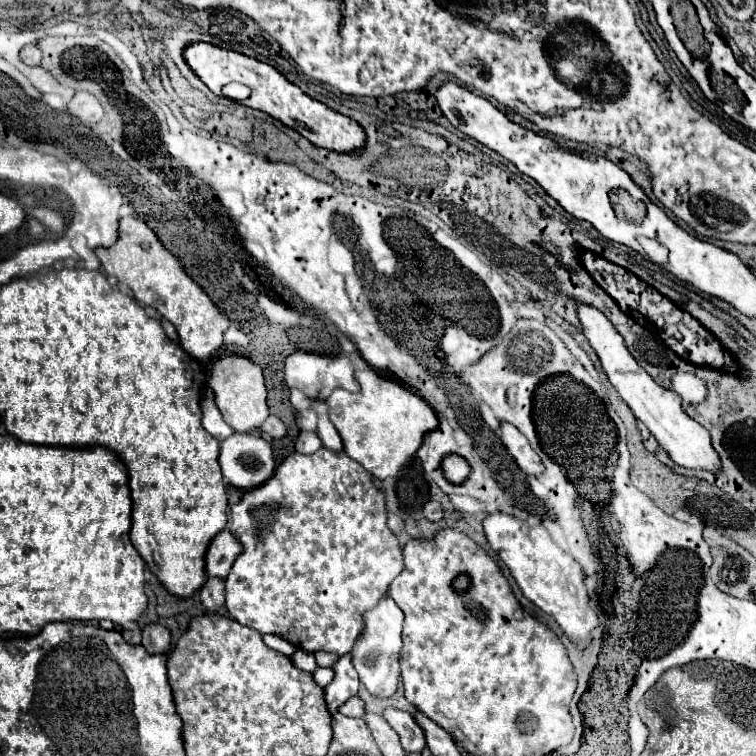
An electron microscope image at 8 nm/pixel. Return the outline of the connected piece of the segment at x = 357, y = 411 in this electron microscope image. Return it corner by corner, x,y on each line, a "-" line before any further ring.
373,369
357,371
355,379
361,385
359,393
335,389
325,401
329,405
331,421
343,439
343,451
367,471
373,471
377,479
395,477
417,453
425,433
439,425
437,415
417,393
377,375

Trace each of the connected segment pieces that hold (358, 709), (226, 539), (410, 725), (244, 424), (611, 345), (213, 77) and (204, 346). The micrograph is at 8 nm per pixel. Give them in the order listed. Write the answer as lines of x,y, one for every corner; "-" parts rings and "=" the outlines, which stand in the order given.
351,697
351,699
347,699
347,701
339,707
339,713
349,715
349,717
363,717
365,705
363,705
363,701
361,701
359,697
=
221,531
211,541
209,551
207,551
207,575
209,577
227,577
227,573
239,553
241,553
241,543
229,531
=
385,709
383,717
395,729
395,733
399,735
401,745
407,753
413,753
413,751
421,753
425,749
425,733
421,731
421,727
417,725
417,721
413,719
411,713
397,711
397,709
=
229,355
213,361
209,365
207,381
215,391
215,403
223,415
223,419
237,431
237,433
247,433
257,427
267,419
269,407
267,407
267,389
263,381
263,371
257,363
253,363
247,357
241,355
=
579,303
577,313
581,319
581,331
589,339
591,347
597,351
609,381
613,383
613,387
617,389
621,399
631,407
635,417
639,421
643,421
647,425
647,429
655,435
655,439
669,453
669,457
681,467
717,471
719,457
717,457
715,449
711,447
711,435
707,433
705,427
701,427
697,421
693,421
681,409
681,397
669,389
663,389
649,375
645,375
647,371
631,357
631,353
625,347
623,337
613,329
613,325
605,319
605,315
601,311
=
191,43
185,49
185,59
187,59
189,67
199,75
199,79
215,95
221,95
221,87
231,81
239,81
239,83
247,85
251,89
251,97
247,101
243,101
243,105
271,115
273,119
295,129
299,135
307,137
317,147
323,147
323,149
329,149
335,153
353,153
353,151
361,151
365,147
367,135
355,119
345,117
345,115
329,109
327,105
315,101
313,97
305,95
297,85
289,83
277,69
273,69
267,63
261,63
261,61
251,59
237,51
219,49
209,43
=
125,217
119,223
119,243
113,249
95,249
97,259
101,261
107,275
117,277
117,281
125,283
139,303
155,307
153,293
163,297
163,303
155,309
175,325
183,349
201,361
209,361
211,353
215,353
223,343
223,333
229,327
229,319
213,305
207,293
185,273
179,259
173,257
157,239
157,235
135,217

